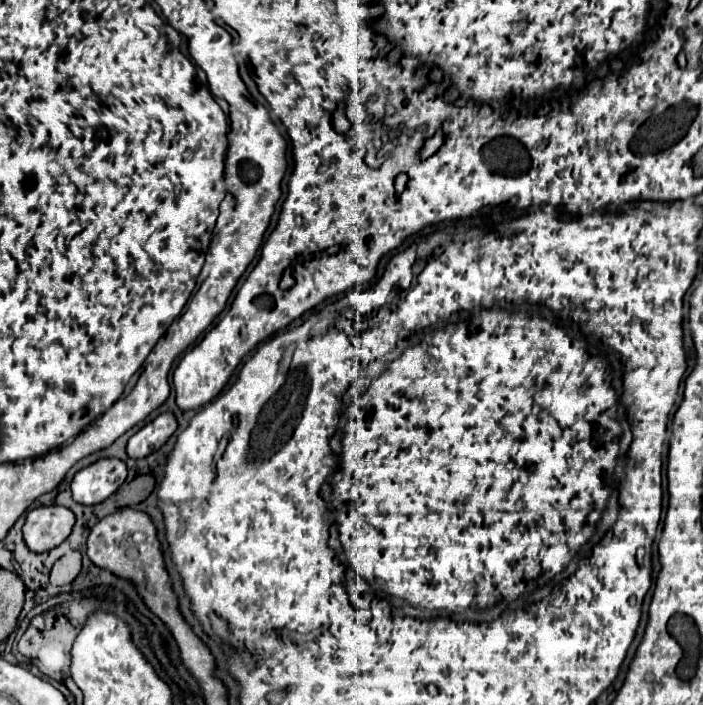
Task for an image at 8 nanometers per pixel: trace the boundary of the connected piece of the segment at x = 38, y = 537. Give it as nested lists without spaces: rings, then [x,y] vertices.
[[[39,506],[27,514],[23,538],[31,552],[49,552],[71,534],[75,514],[65,506]]]

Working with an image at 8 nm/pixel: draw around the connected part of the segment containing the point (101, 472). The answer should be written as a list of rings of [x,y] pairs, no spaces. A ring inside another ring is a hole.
[[[101,458],[91,466],[79,470],[71,482],[73,500],[85,506],[101,504],[127,478],[127,466],[119,458]]]

